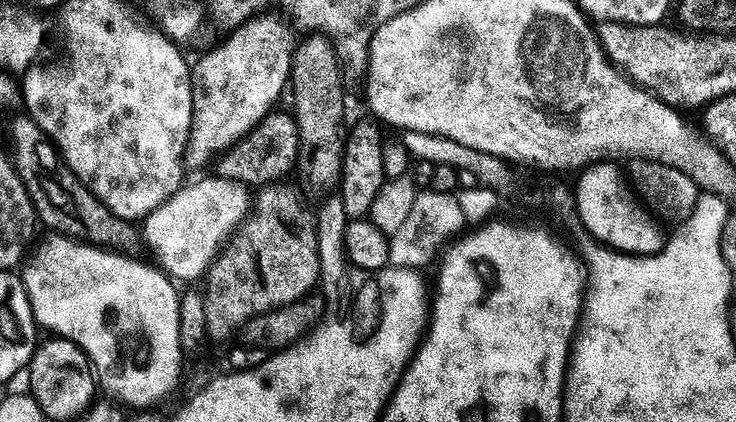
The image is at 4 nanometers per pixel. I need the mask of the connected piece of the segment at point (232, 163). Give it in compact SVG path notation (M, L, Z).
M281 110L273 112L264 119L263 124L244 140L238 141L234 147L225 153L218 162L219 175L226 180L235 180L237 184L253 186L271 186L285 179L288 171L297 167L300 159L300 128L296 124L295 115L288 116Z

